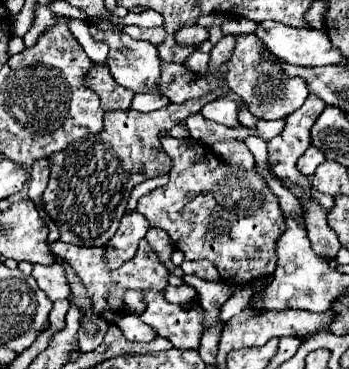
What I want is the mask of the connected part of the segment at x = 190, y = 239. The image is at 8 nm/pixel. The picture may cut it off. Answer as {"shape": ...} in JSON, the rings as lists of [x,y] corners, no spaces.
{"shape":[[[162,134],[160,142],[168,152],[168,156],[172,158],[172,170],[166,186],[146,192],[140,198],[138,212],[148,218],[150,226],[162,228],[172,238],[174,246],[184,252],[186,260],[202,260],[202,258],[210,260],[214,268],[220,272],[222,280],[232,286],[244,286],[256,278],[274,274],[278,262],[276,244],[286,230],[286,222],[278,206],[278,198],[268,188],[260,172],[256,168],[240,170],[238,166],[224,162],[210,146],[200,144],[192,138],[178,140],[168,134]]]}

